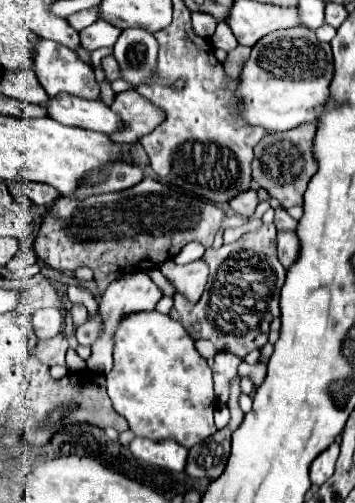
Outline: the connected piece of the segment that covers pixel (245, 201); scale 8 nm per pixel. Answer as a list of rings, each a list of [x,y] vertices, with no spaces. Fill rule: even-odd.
[[[250,189],[250,191],[246,191],[246,193],[240,193],[240,195],[238,195],[236,199],[232,199],[229,204],[236,213],[249,218],[254,214],[259,204],[259,199],[256,190]]]

